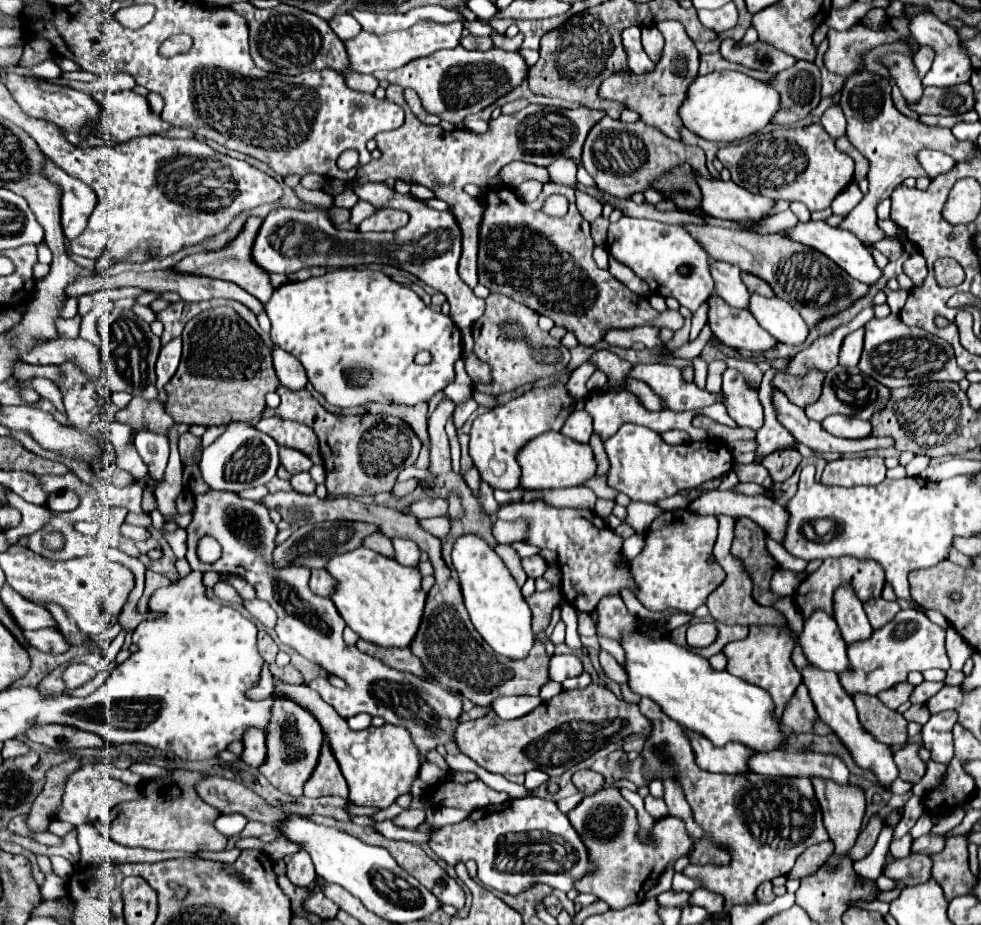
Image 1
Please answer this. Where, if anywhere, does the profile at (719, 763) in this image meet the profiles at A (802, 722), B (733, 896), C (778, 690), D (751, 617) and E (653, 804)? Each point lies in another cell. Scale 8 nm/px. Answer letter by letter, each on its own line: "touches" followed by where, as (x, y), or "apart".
A: apart
B: touches (706, 769)
C: apart
D: apart
E: apart

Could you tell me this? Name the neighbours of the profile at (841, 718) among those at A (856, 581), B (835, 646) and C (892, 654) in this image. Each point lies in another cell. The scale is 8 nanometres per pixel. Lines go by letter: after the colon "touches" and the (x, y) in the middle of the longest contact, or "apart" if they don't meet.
A: apart
B: touches (824, 669)
C: touches (843, 687)

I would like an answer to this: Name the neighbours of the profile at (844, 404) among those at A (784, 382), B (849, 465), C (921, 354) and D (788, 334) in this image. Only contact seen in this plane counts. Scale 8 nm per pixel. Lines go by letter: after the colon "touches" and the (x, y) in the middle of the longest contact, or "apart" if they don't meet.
A: touches (820, 392)
B: apart
C: touches (873, 378)
D: apart

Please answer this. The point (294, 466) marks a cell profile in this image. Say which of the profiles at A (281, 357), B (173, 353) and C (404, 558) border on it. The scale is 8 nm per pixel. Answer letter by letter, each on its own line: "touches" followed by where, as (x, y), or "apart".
A: apart
B: apart
C: apart

